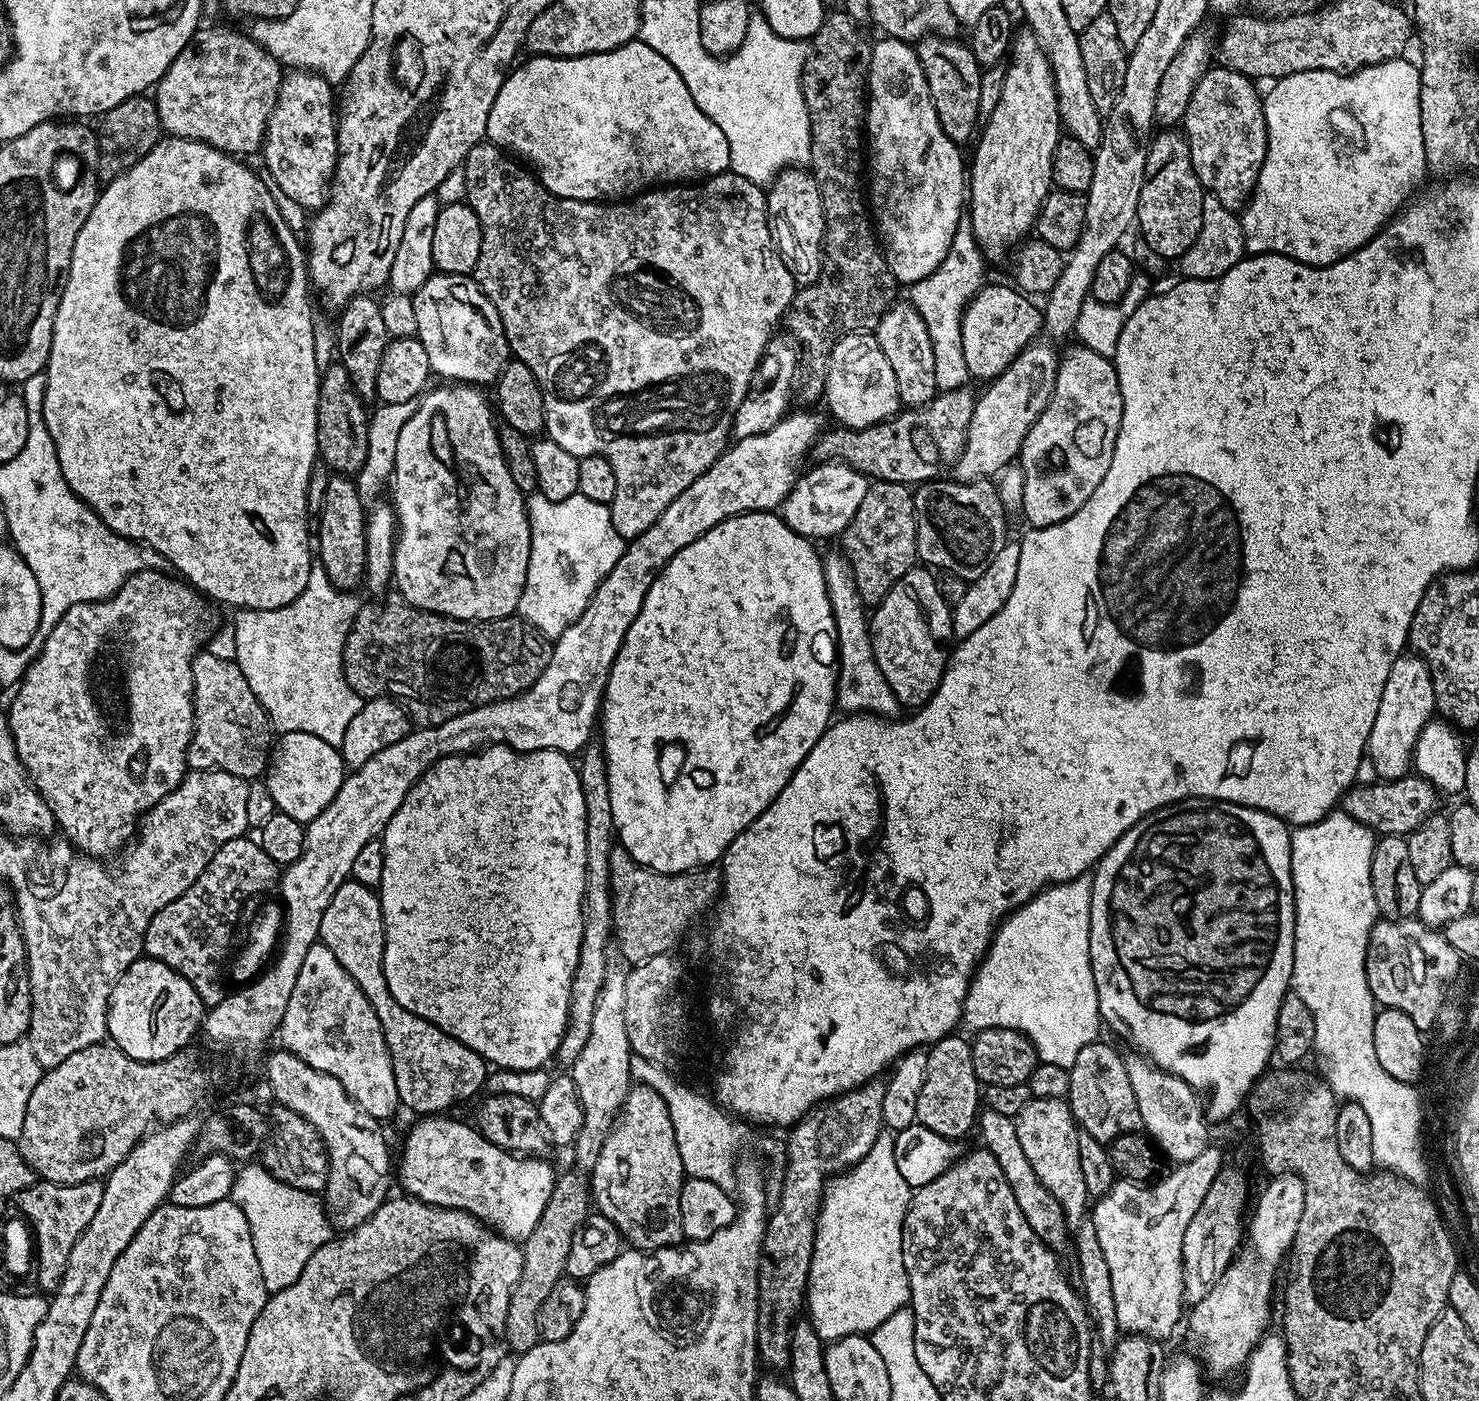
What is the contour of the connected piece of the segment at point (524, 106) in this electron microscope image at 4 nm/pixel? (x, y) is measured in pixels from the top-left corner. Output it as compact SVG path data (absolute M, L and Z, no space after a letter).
M643 42L624 44L620 48L615 48L613 52L594 52L590 56L561 58L558 56L537 55L532 58L532 61L525 68L520 68L516 73L514 72L505 79L500 92L494 98L494 106L488 115L486 136L489 141L497 140L497 142L492 142L497 145L505 144L505 146L500 145L505 149L515 148L516 151L528 157L529 162L533 164L531 167L538 173L539 179L547 192L553 192L556 196L570 198L571 200L594 202L607 197L604 196L606 194L622 192L640 184L656 186L661 182L696 182L701 178L717 176L720 172L729 171L730 150L726 142L726 134L722 134L722 130L718 130L718 126L714 121L694 102L694 98L690 94L686 82L682 82L678 70L674 70L674 66L670 66L670 62L666 62L666 58L662 58L662 54L658 54Z

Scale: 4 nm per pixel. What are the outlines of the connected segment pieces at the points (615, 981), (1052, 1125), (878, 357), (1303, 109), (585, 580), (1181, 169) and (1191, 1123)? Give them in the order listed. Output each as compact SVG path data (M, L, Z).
M609 966L604 970L602 990L598 994L598 1002L594 1010L594 1022L590 1022L590 1038L586 1038L586 1046L582 1046L582 1054L572 1064L570 1075L582 1102L582 1130L578 1130L574 1151L581 1169L591 1170L598 1162L602 1146L608 1137L608 1131L616 1123L620 1108L632 1080L630 1062L632 1047L626 1034L626 978L625 969Z
M1033 1099L1014 1119L1018 1142L1022 1142L1022 1150L1026 1150L1026 1158L1030 1158L1034 1174L1038 1174L1042 1186L1058 1198L1069 1225L1079 1225L1089 1211L1090 1197L1086 1182L1082 1182L1082 1162L1078 1158L1078 1125L1067 1099Z
M857 330L841 336L828 353L828 373L823 373L822 376L823 399L828 400L828 408L836 419L833 421L845 428L869 428L875 424L883 424L902 408L894 371L885 354L882 354L875 335L868 333L867 336L866 333L867 331Z
M1404 59L1387 60L1347 74L1326 70L1306 70L1284 76L1269 87L1272 89L1268 93L1266 91L1263 93L1266 134L1268 135L1266 158L1258 176L1256 188L1252 192L1252 198L1240 216L1240 225L1244 228L1244 246L1249 253L1273 252L1274 255L1284 256L1280 258L1287 258L1289 261L1297 260L1301 264L1311 264L1313 268L1324 268L1352 252L1357 252L1362 245L1375 238L1389 219L1404 207L1409 199L1408 191L1411 190L1412 183L1426 172L1424 139L1420 125L1420 70L1415 63L1411 64Z
M532 494L527 497L526 507L532 537L518 616L523 623L533 624L541 637L558 638L562 630L566 630L574 622L578 622L578 618L582 618L582 610L586 610L590 598L596 593L596 588L606 579L618 558L622 558L626 541L618 534L618 530L612 528L611 507L585 496L577 494L562 502L554 502L545 496Z
M1160 131L1153 135L1148 146L1142 194L1138 194L1136 224L1150 251L1157 252L1164 260L1176 262L1186 250L1190 250L1190 246L1194 246L1194 238L1198 238L1198 230L1202 230L1202 202L1206 189L1198 174L1194 174L1190 146L1183 131Z
M1131 1055L1124 1056L1124 1065L1134 1086L1134 1098L1138 1098L1138 1114L1142 1114L1143 1131L1156 1141L1157 1149L1176 1164L1185 1164L1190 1158L1198 1158L1202 1150L1210 1147L1210 1124L1195 1089L1173 1072L1157 1068L1147 1056Z

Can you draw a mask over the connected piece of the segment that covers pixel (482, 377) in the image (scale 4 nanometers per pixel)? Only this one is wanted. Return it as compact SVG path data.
M437 271L412 296L416 321L415 339L422 342L428 361L435 375L449 376L452 382L467 382L472 386L491 385L500 375L510 356L508 340L498 310L480 291L471 275L451 276L449 272Z

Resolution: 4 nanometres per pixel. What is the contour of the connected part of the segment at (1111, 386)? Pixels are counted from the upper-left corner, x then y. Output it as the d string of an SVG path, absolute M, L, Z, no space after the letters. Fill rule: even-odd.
M1083 346L1075 347L1066 349L1059 357L1056 365L1054 394L1050 398L1046 410L1042 410L1042 414L1034 422L1034 426L1030 426L1030 430L1020 447L1018 464L1020 463L1020 476L1024 479L1020 484L1020 500L1024 503L1024 516L1029 520L1029 525L1032 528L1045 528L1051 524L1070 519L1088 501L1090 494L1094 494L1094 490L1098 490L1098 482L1102 482L1102 478L1106 478L1106 470L1110 470L1110 462L1114 458L1114 446L1116 445L1118 430L1122 422L1122 406L1124 405L1122 402L1122 390L1118 386L1118 374L1116 373L1115 363L1109 357L1095 353L1094 350Z

